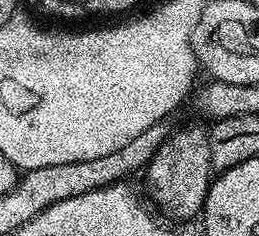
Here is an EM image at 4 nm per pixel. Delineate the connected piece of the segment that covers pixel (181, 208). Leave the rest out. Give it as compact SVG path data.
M205 125L203 127L186 126L183 130L175 129L165 144L152 156L152 160L144 171L144 177L146 177L147 190L145 193L148 198L150 193L149 201L159 211L162 209L161 213L167 219L197 219L201 215L212 181L210 136L207 127Z

